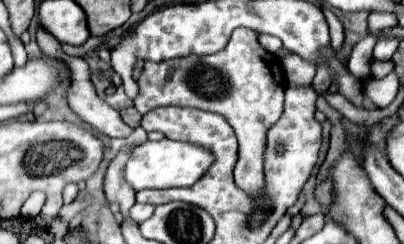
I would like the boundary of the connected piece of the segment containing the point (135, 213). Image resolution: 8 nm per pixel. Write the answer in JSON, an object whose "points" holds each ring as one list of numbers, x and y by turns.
{"points":[[136,203,128,213,130,213,132,221,140,223,140,221,146,221,146,219,154,213,154,205,142,205,142,203]]}

